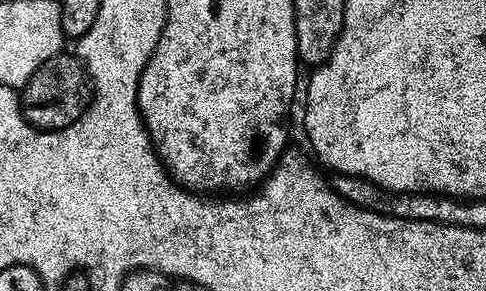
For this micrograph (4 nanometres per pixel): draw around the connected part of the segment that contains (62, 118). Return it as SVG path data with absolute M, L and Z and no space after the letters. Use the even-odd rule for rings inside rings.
M58 53L46 60L22 87L20 105L24 116L33 127L42 131L57 131L78 121L92 101L92 84L83 63L75 54L64 54Z

